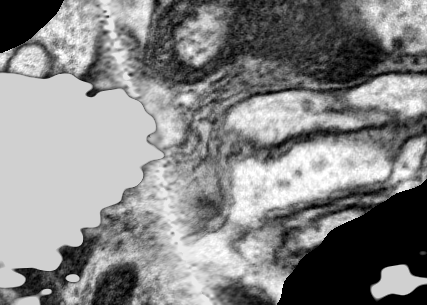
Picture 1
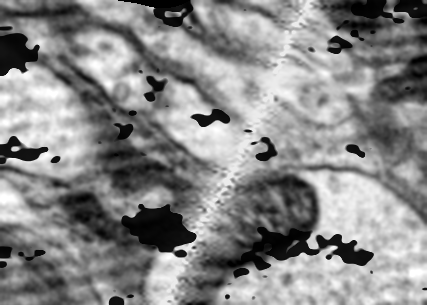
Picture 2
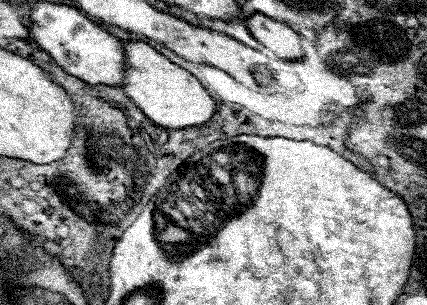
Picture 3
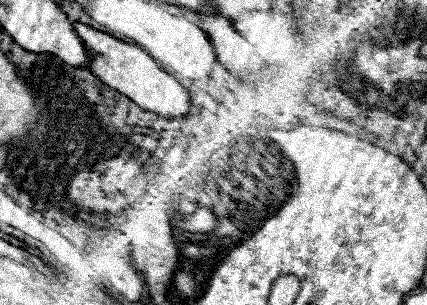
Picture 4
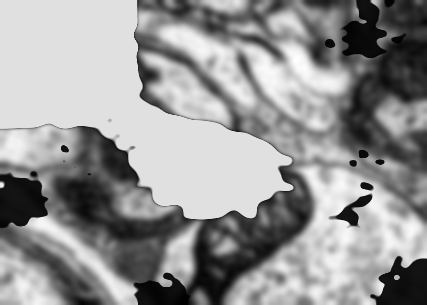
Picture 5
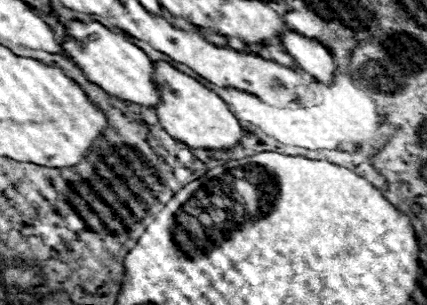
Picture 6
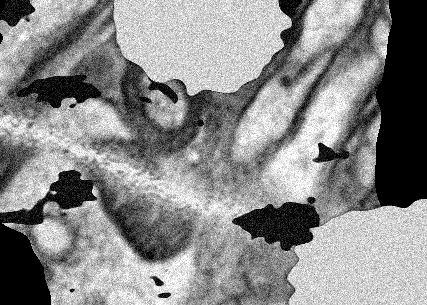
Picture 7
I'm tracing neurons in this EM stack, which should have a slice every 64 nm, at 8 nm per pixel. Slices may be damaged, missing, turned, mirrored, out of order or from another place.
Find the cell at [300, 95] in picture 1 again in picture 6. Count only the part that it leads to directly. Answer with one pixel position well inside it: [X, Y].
[191, 114]

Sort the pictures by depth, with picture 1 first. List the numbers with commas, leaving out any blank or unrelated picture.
1, 7, 4, 5, 2, 3, 6

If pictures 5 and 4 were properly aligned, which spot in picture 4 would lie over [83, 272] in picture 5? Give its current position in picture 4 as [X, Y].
[61, 267]

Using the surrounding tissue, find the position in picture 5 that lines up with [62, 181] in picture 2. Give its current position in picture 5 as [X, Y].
[67, 176]

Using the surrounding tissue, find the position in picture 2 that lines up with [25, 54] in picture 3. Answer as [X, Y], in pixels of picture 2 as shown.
[77, 83]

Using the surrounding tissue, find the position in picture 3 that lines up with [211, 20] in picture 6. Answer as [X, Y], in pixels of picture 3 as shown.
[189, 7]

